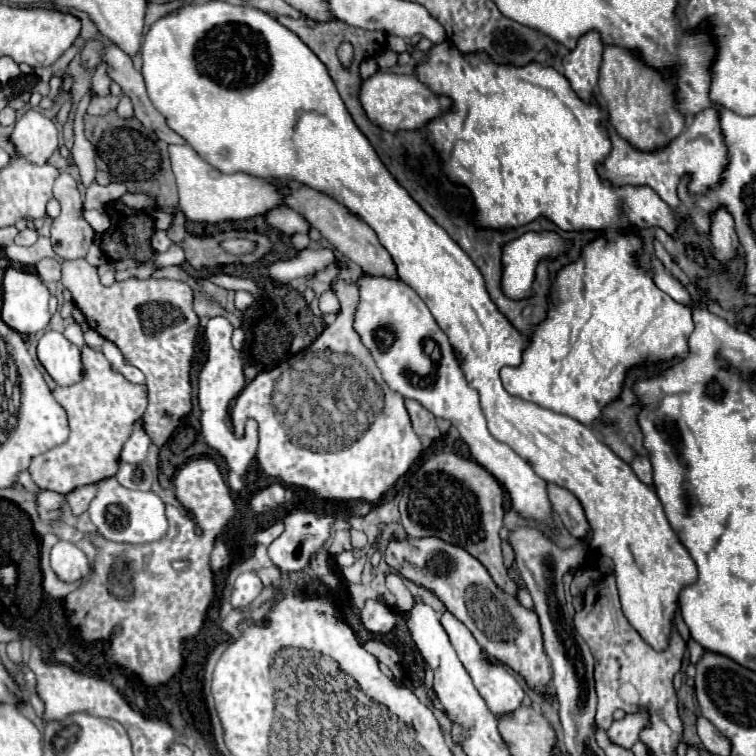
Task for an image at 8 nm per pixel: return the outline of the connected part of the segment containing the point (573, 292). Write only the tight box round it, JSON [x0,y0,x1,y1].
[414,40,694,426]

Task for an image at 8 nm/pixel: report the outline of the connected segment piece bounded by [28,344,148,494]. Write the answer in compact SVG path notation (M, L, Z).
M84 344L80 352L84 366L82 380L78 384L58 386L52 390L56 402L68 414L70 438L64 444L36 456L28 468L32 480L40 488L56 490L60 494L68 494L84 484L100 482L118 472L122 444L128 440L134 420L142 418L148 402L144 386L134 386L120 372L112 370L100 350Z

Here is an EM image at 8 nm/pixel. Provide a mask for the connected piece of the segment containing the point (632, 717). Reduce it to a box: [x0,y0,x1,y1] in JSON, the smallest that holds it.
[608,712,650,748]

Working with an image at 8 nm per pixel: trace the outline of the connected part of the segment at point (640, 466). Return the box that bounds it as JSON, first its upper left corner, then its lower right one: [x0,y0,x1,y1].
[632,456,652,486]

